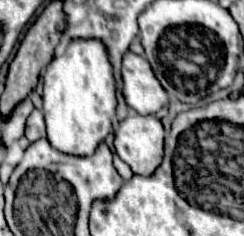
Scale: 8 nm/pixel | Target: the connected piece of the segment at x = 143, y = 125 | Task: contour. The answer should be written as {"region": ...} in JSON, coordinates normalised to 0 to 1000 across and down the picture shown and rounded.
{"region":[[[529,487],[471,538],[471,640],[561,742],[619,742],[668,674],[668,530],[635,487]]]}

